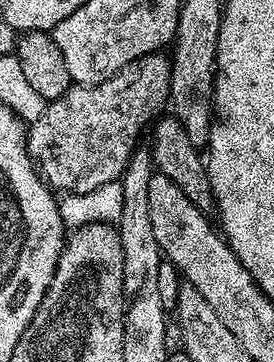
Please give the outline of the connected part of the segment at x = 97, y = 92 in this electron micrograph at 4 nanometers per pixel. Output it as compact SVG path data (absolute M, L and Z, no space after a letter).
M150 52L149 55L142 56L140 60L127 65L103 82L73 84L59 98L48 101L43 114L39 114L39 118L35 118L28 125L25 137L25 151L29 153L37 171L40 172L42 181L61 194L86 194L88 191L98 189L99 186L120 181L122 174L125 173L129 155L138 143L136 140L141 127L145 123L148 125L162 111L160 108L164 104L166 107L170 99L172 69L168 55Z

